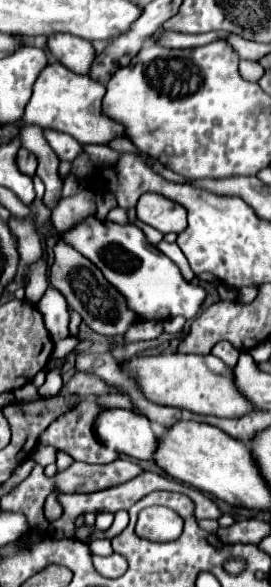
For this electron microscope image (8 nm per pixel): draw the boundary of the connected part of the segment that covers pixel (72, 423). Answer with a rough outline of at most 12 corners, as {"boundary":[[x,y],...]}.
{"boundary":[[93,398],[57,418],[39,438],[73,460],[109,464],[117,450],[93,432],[105,410]]}

